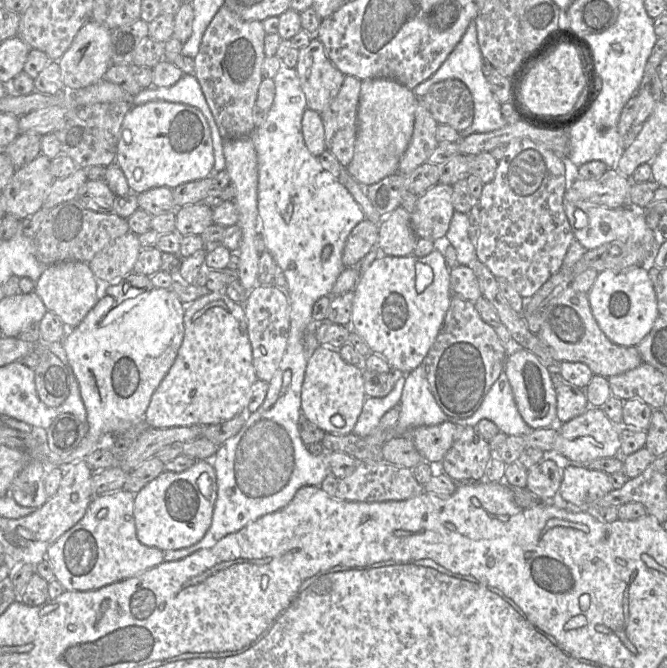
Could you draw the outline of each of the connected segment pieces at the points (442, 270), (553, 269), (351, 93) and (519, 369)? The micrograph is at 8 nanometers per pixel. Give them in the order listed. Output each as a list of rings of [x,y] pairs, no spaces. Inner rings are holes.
[[[438,250],[424,257],[380,255],[362,273],[354,288],[349,327],[366,341],[374,354],[380,354],[386,359],[392,371],[406,375],[421,365],[429,352],[443,325],[452,296],[450,268],[445,263],[444,254]]]
[[[517,138],[506,145],[493,180],[484,184],[480,204],[480,230],[476,240],[477,259],[496,278],[505,278],[523,297],[532,297],[563,265],[574,238],[564,211],[563,199],[570,186],[571,166],[543,144]]]
[[[346,75],[331,103],[320,113],[326,149],[346,167],[354,155],[357,133],[357,109],[362,80]]]
[[[521,349],[506,360],[505,372],[512,387],[518,411],[532,429],[557,426],[557,391],[550,372],[539,358],[527,349]]]

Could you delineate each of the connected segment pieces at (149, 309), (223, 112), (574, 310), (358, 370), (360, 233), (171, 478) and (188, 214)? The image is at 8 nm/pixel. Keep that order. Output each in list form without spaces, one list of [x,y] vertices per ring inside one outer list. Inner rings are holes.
[[[152,288],[135,298],[114,305],[112,296],[106,295],[94,305],[84,319],[74,328],[67,330],[62,340],[68,364],[77,379],[80,395],[87,413],[89,430],[82,442],[66,457],[58,457],[53,452],[42,458],[47,469],[57,466],[63,470],[91,455],[101,438],[106,434],[128,429],[144,421],[151,397],[171,366],[184,337],[184,305],[177,294],[166,288]]]
[[[223,5],[204,32],[194,57],[194,75],[225,141],[252,136],[256,129],[252,111],[263,80],[265,36],[262,21],[243,20]]]
[[[571,286],[543,308],[540,330],[536,335],[548,346],[554,360],[584,363],[593,375],[609,378],[643,363],[636,346],[620,346],[607,338],[592,314],[588,293],[577,291]]]
[[[319,346],[308,354],[308,363],[301,392],[303,419],[325,433],[347,435],[352,433],[366,399],[363,368],[346,363],[336,348]]]
[[[362,220],[350,232],[343,250],[342,261],[347,266],[357,264],[377,246],[379,223]]]
[[[213,458],[205,460],[197,461],[182,472],[164,471],[135,494],[136,533],[143,545],[166,552],[195,545],[205,536],[212,523],[217,498],[217,478],[211,464]],[[202,473],[208,474],[212,480],[211,498],[203,496],[198,487],[198,479]]]
[[[196,203],[176,209],[175,231],[183,236],[201,235],[213,224],[213,208],[205,203]]]

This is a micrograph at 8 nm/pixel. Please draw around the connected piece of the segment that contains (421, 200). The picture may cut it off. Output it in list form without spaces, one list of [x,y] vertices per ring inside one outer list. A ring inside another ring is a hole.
[[[438,183],[419,196],[410,213],[411,226],[419,239],[435,241],[446,235],[455,212],[452,194],[453,185]]]

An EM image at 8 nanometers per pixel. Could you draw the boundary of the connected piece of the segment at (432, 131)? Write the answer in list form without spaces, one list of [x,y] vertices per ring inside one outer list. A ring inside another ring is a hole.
[[[417,99],[414,129],[410,143],[399,161],[399,173],[410,174],[428,161],[439,144],[436,139],[438,125],[423,100]]]

